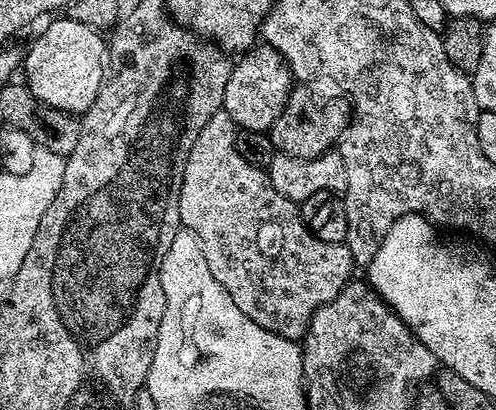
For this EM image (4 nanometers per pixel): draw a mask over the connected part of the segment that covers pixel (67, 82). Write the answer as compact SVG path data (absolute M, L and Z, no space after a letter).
M70 18L62 19L53 21L32 42L31 49L26 49L25 59L21 68L24 73L27 71L27 77L25 77L27 87L31 89L31 93L41 102L45 102L62 112L82 114L89 110L89 106L93 106L93 98L97 98L97 94L103 85L107 44L105 43L104 37L103 40L99 37L102 36L100 29L90 28Z

